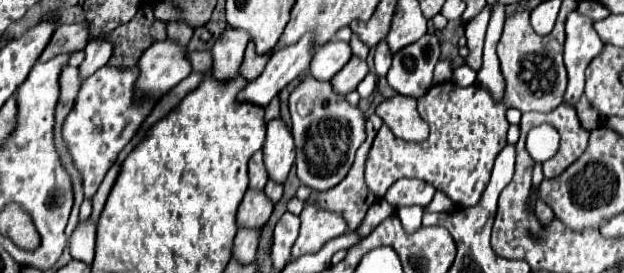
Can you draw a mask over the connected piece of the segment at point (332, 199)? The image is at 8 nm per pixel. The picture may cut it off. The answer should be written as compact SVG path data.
M371 115L371 117L367 119L367 123L365 123L365 133L367 133L367 139L365 139L365 141L361 143L361 147L357 149L355 163L353 163L351 171L347 173L347 177L345 177L339 185L335 185L333 189L329 189L329 191L315 191L315 193L309 197L309 203L313 203L315 207L321 207L321 209L325 209L325 211L339 213L339 215L347 221L349 231L353 231L353 229L357 229L357 227L361 225L361 221L365 219L367 209L369 209L369 207L377 201L377 197L375 197L375 195L367 189L367 183L365 183L365 179L363 179L363 165L365 165L365 157L367 157L367 151L369 151L369 147L371 147L371 141L373 141L373 137L377 135L379 127L381 127L379 117L377 117L377 115Z

